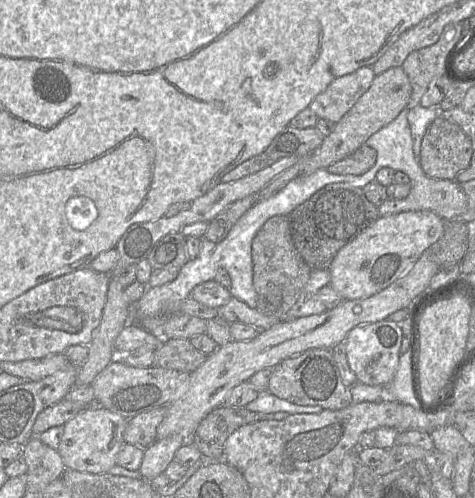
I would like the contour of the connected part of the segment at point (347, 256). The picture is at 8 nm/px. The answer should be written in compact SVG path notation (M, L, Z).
M408 211L379 217L372 225L360 232L354 239L341 248L335 255L329 272L329 285L344 300L368 298L387 288L415 265L422 253L435 244L443 235L445 220L431 211Z

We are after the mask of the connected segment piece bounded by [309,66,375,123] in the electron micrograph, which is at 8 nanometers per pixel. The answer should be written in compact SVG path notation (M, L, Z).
M371 66L338 77L312 100L309 109L318 118L337 123L369 89L374 78Z

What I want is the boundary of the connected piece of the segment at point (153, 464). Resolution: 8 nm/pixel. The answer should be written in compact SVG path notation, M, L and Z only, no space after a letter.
M173 434L167 438L156 440L144 449L144 456L140 465L141 477L150 482L165 472L174 459L175 452L184 444L184 437Z

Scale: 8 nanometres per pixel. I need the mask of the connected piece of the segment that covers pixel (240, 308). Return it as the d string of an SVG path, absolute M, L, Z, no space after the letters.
M231 297L227 304L218 309L218 314L229 324L242 323L259 331L268 330L280 322L274 317L262 314L256 308L250 308L247 304L234 297Z

